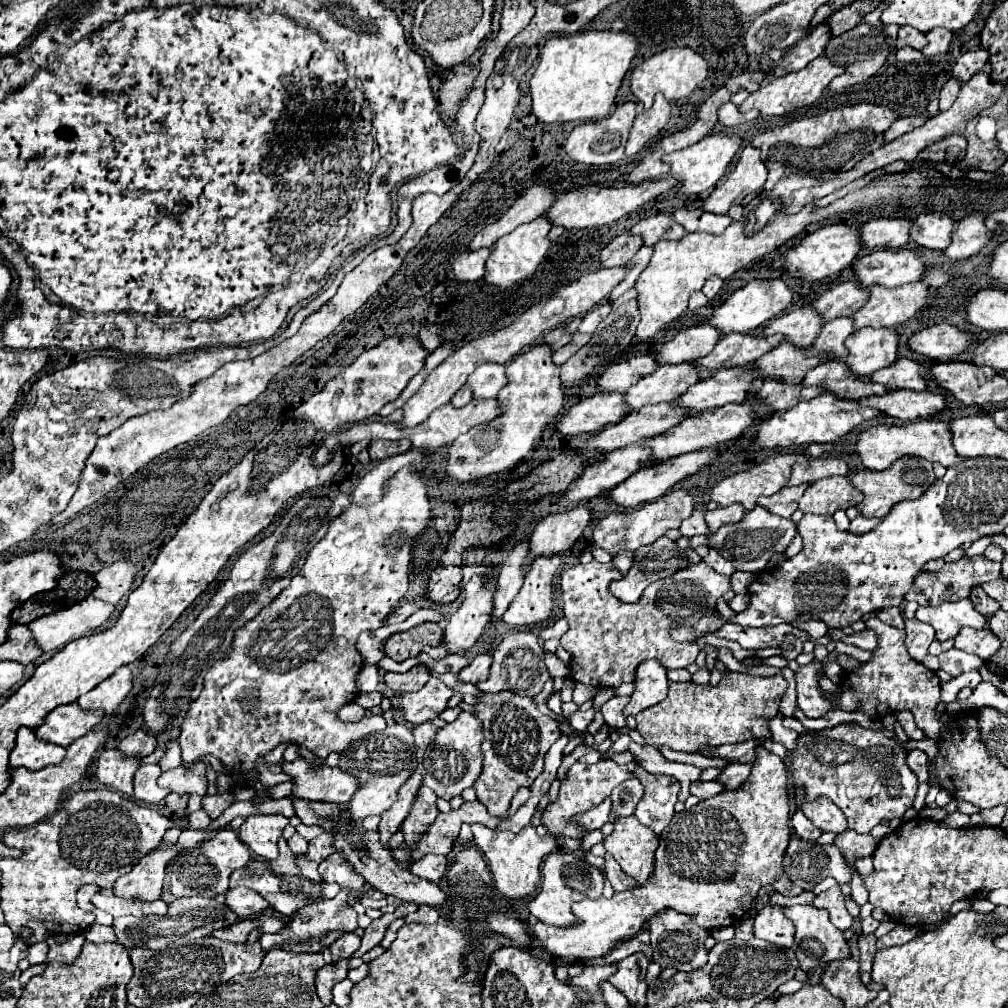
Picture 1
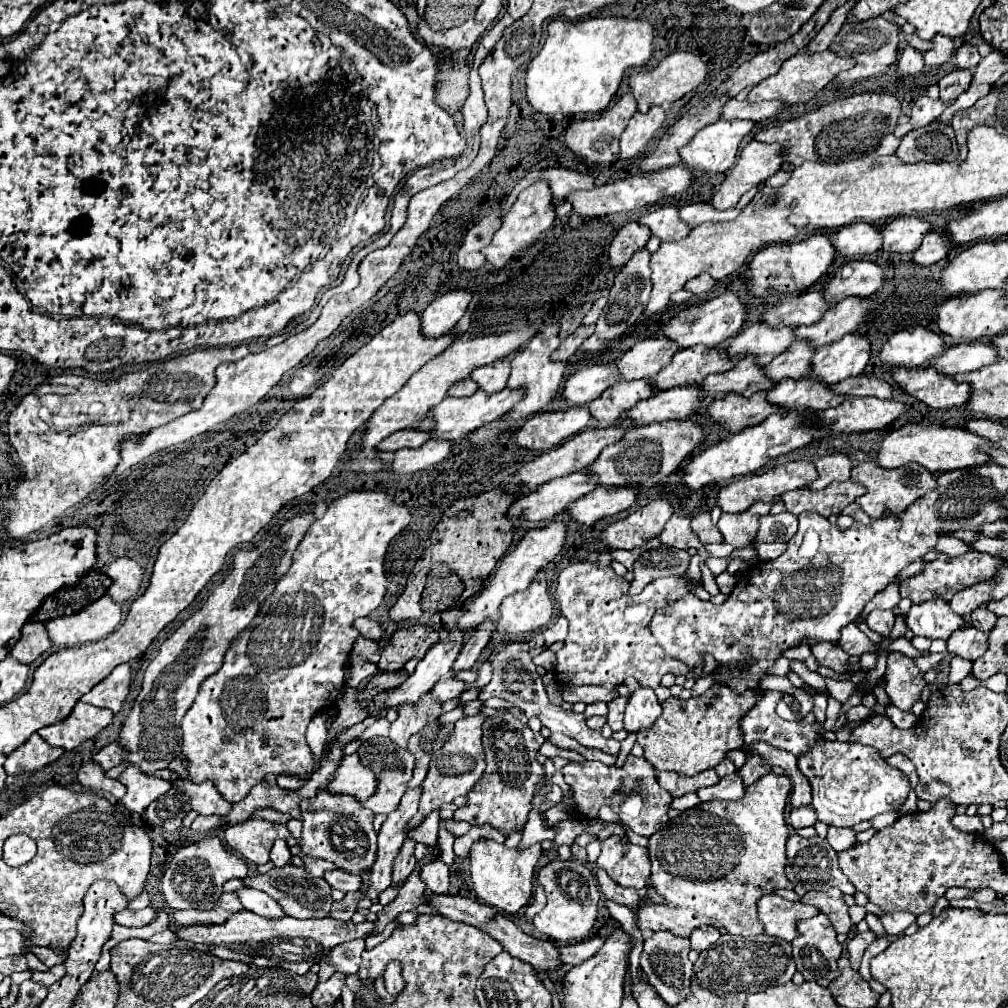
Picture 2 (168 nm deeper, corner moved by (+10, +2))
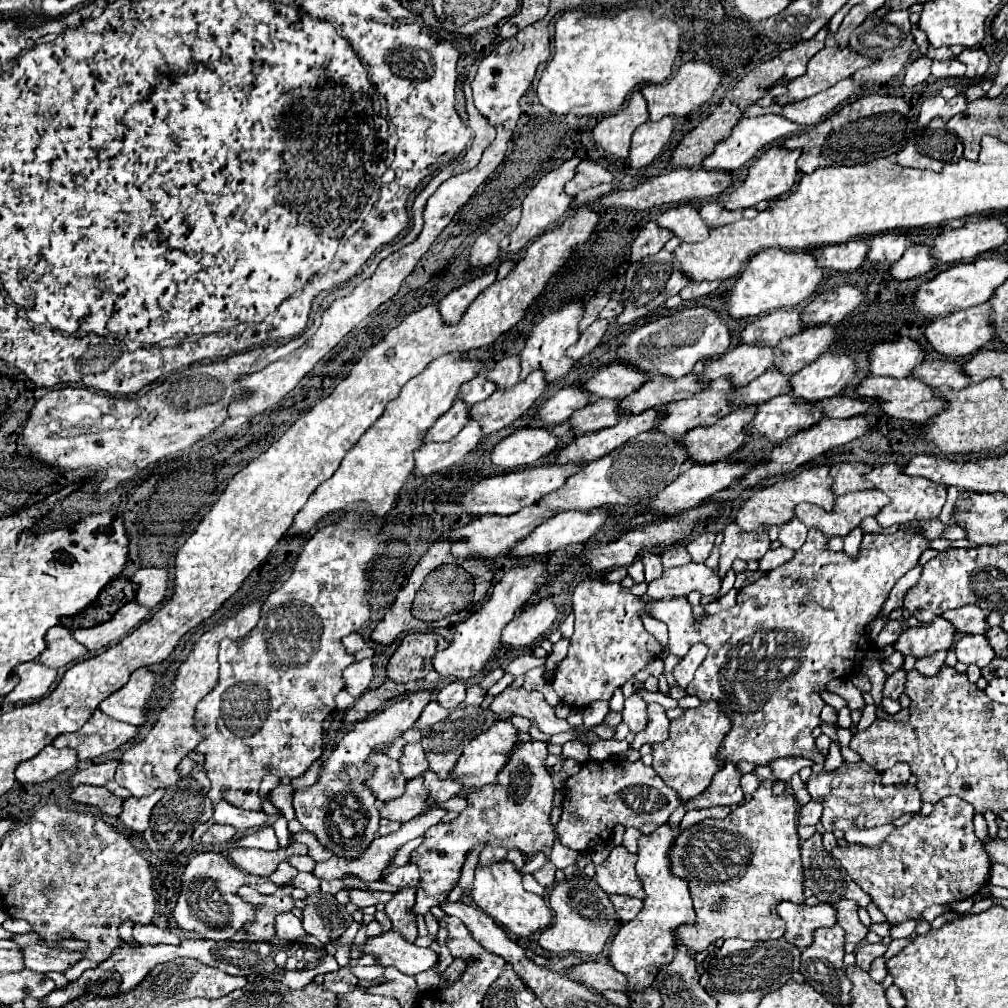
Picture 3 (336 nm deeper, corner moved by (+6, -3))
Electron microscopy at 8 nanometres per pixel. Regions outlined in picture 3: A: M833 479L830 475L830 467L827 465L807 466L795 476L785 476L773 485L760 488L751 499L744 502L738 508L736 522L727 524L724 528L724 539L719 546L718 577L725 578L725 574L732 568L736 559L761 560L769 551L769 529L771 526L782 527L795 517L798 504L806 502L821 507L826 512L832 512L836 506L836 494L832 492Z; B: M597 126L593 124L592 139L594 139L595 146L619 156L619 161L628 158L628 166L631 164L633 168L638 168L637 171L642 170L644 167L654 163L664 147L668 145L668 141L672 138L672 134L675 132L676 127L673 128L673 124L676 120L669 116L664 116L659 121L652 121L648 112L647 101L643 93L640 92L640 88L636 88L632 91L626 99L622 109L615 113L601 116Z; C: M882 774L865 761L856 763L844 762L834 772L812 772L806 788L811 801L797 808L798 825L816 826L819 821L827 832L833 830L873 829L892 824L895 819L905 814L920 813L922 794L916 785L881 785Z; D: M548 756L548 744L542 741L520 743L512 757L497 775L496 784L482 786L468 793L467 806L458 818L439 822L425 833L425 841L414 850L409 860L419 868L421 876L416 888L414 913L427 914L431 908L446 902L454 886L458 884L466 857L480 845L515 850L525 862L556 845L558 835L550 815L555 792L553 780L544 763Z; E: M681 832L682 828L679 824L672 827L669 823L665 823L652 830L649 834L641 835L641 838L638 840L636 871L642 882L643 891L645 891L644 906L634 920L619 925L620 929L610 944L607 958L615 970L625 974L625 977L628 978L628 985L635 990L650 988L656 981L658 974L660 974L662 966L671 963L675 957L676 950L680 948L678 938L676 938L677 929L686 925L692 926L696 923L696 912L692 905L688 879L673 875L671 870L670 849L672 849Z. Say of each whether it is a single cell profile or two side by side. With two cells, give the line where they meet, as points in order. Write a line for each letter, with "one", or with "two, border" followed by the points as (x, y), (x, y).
A: two, border (735, 523), (745, 531), (766, 533)
B: two, border (649, 119), (641, 123), (632, 132), (627, 157)
C: two, border (811, 799), (817, 799), (820, 802), (820, 820)
D: one
E: one

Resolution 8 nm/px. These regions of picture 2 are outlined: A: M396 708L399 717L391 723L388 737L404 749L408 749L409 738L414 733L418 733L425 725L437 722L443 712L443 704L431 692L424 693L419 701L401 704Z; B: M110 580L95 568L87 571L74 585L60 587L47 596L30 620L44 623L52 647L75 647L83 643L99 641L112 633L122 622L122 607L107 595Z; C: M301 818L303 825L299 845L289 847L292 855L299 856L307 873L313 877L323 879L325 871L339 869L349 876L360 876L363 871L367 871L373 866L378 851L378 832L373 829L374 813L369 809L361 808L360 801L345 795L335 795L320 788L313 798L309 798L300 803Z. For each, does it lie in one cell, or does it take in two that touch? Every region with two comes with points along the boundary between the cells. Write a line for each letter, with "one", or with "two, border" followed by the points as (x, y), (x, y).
A: one
B: two, border (106, 594), (102, 594), (76, 612), (51, 618), (44, 623)
C: two, border (298, 845), (306, 854), (325, 858), (337, 868)

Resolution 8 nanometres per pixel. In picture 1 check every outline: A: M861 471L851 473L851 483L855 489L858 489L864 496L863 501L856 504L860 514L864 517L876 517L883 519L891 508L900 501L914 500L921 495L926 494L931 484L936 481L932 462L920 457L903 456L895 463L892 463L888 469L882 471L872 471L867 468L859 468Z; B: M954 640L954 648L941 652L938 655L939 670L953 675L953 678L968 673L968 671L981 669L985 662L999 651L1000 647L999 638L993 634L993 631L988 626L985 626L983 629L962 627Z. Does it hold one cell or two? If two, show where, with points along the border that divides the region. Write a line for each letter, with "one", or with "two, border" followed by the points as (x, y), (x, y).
A: one
B: two, border (954, 648), (976, 654), (984, 662)

